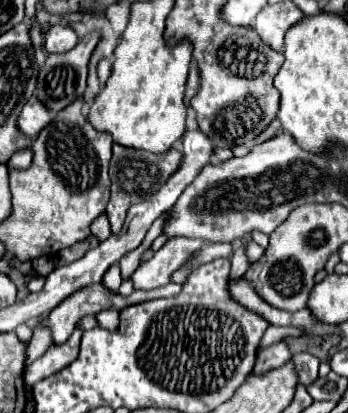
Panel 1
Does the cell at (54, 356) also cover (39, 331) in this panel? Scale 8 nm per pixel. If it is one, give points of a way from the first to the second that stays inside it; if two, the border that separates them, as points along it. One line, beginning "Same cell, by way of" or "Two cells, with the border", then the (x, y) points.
Two cells, with the border (26, 370), (40, 356), (43, 356), (44, 352), (52, 345)

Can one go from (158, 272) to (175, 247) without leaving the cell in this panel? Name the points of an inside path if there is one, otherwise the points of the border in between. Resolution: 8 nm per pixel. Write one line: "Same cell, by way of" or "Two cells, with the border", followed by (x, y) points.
Same cell, by way of (156, 269)

